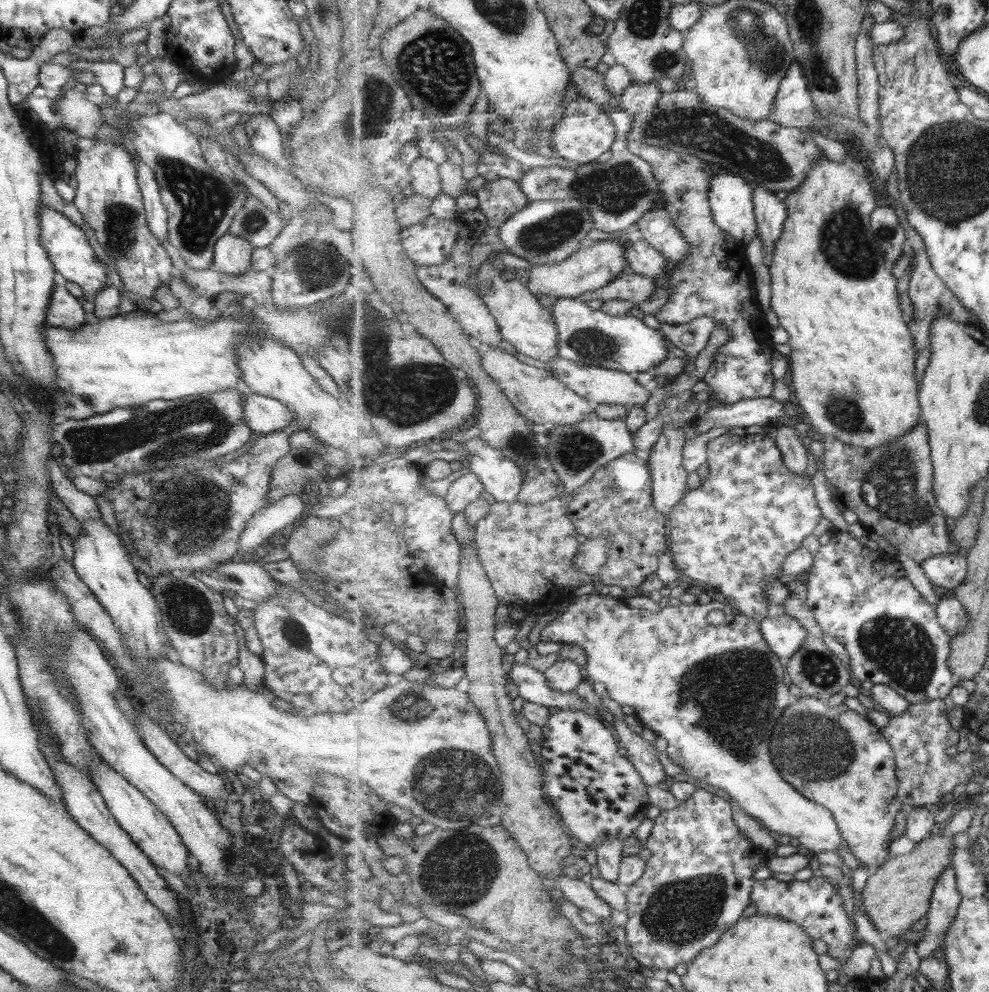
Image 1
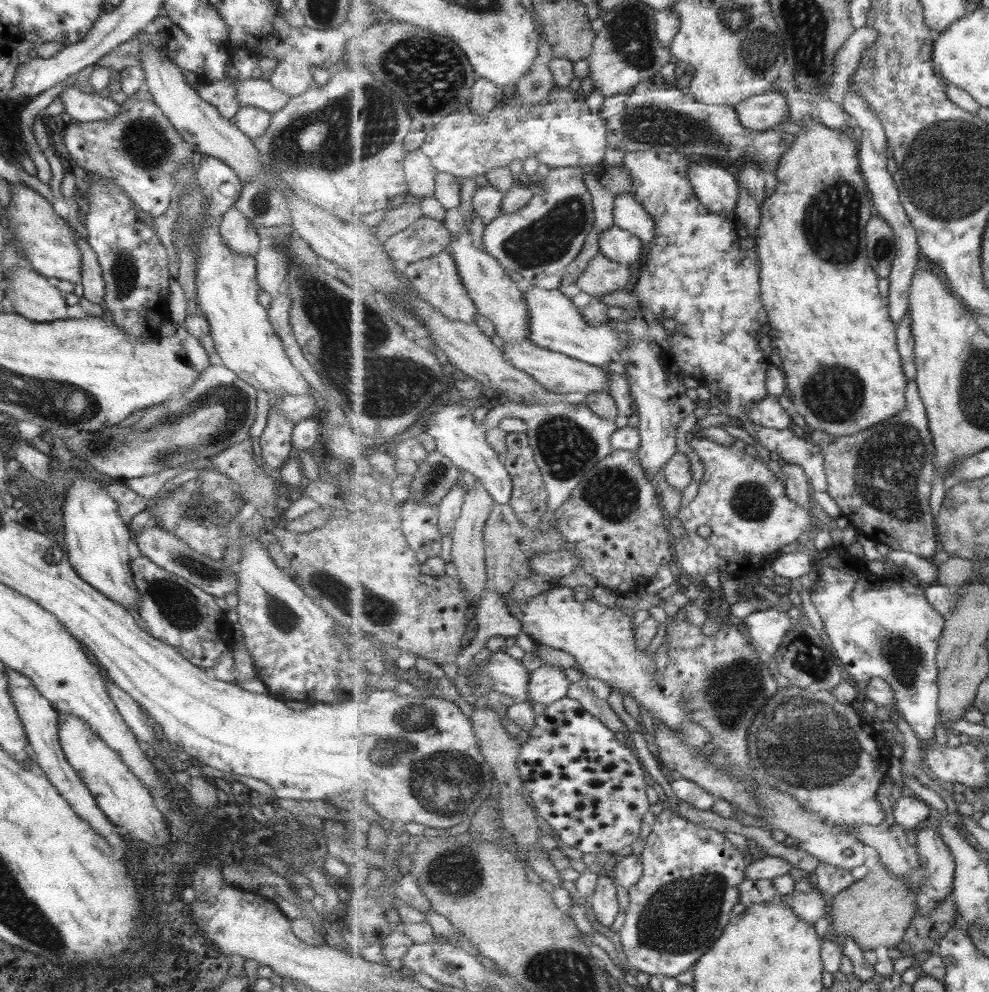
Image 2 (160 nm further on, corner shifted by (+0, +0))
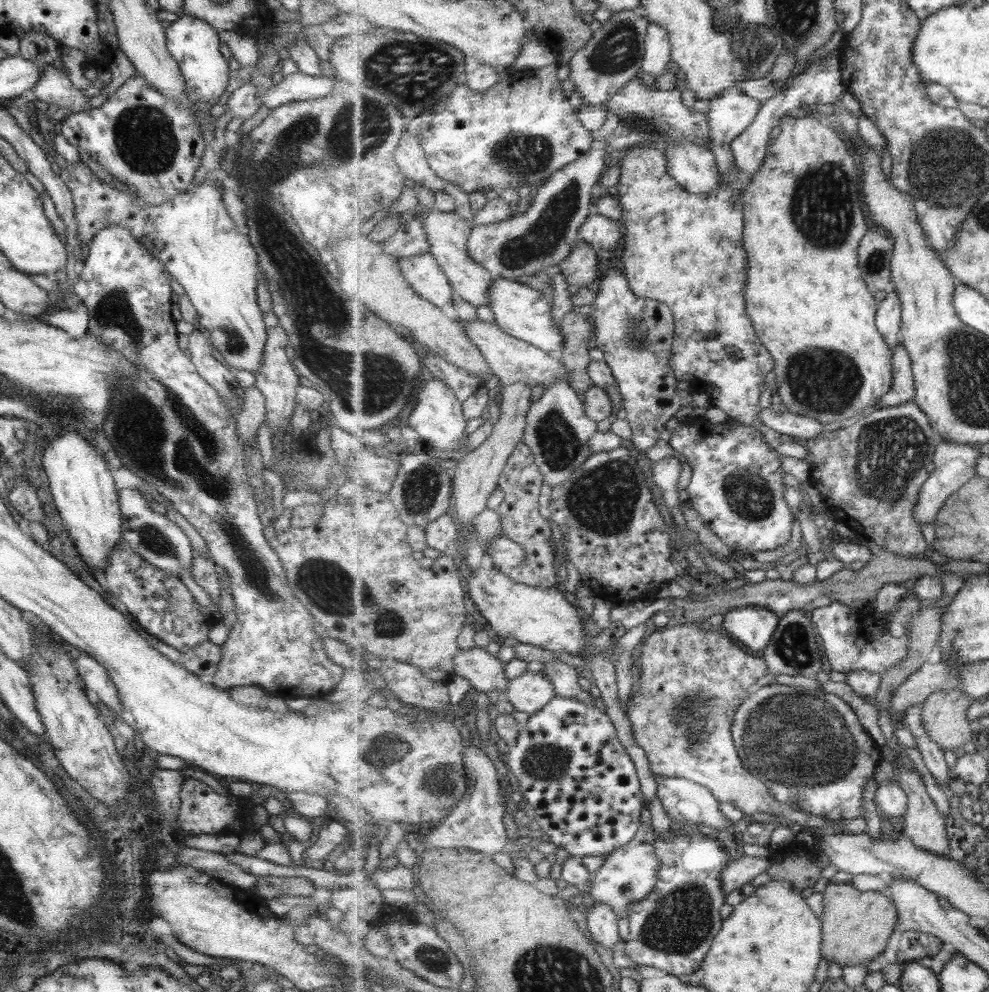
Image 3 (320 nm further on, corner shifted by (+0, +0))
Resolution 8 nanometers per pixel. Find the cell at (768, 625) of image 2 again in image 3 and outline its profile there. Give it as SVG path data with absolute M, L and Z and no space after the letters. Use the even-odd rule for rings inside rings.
M757 605L738 606L724 614L723 628L753 651L762 651L771 640L780 615Z

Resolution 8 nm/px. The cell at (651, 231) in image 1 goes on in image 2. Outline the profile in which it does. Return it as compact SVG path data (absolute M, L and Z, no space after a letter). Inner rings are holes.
M631 192L617 195L614 208L615 224L619 228L629 230L643 238L648 245L652 245L657 232L655 217L645 211L645 207Z

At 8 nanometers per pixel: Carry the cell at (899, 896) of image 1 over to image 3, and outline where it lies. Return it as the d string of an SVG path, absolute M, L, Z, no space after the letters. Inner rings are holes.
M829 882L824 895L822 921L822 949L825 960L841 967L867 965L883 953L895 927L899 924L899 909L890 894L861 892L851 884Z

